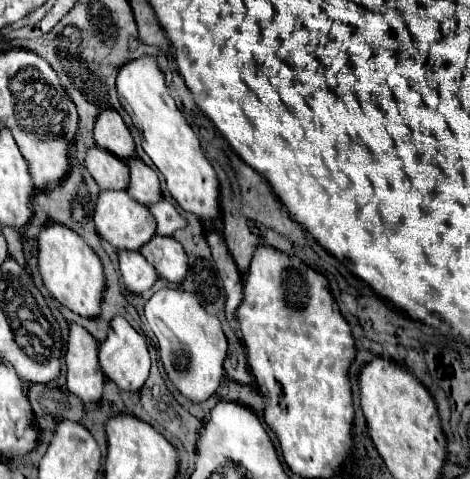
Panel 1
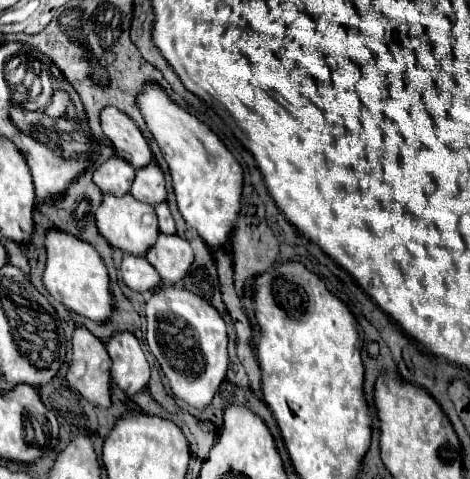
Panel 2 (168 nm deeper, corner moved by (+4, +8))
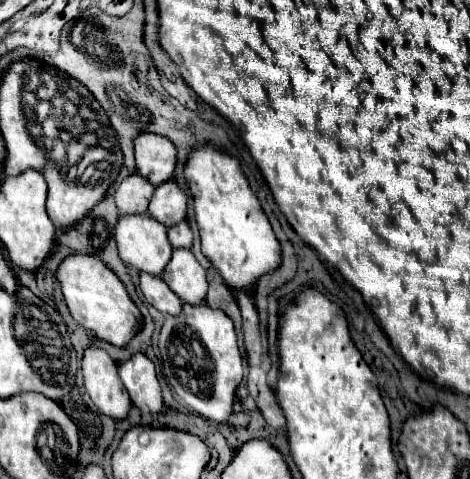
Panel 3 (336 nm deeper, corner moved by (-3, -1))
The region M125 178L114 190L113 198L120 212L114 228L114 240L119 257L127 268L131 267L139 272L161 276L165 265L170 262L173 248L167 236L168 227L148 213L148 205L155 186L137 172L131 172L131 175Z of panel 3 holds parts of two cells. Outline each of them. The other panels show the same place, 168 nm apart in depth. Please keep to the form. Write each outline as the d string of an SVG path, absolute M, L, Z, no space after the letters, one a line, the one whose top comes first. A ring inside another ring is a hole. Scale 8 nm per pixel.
M137 172L125 177L118 188L114 190L114 201L121 215L147 214L148 205L152 198L155 186L146 180L146 177Z
M149 213L121 215L114 228L114 240L120 259L127 268L131 267L139 272L161 276L165 265L170 262L173 251L167 232L168 227Z

